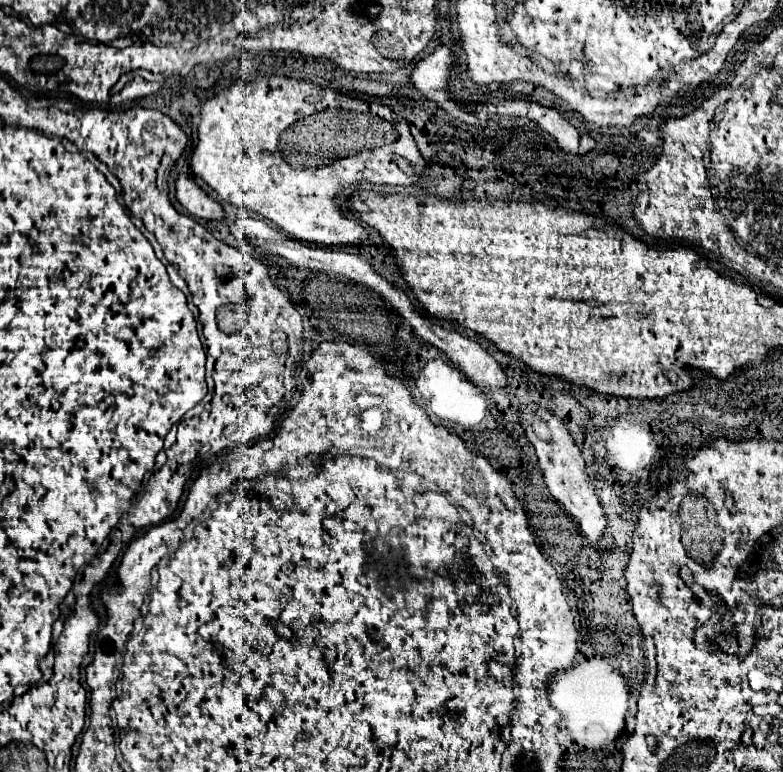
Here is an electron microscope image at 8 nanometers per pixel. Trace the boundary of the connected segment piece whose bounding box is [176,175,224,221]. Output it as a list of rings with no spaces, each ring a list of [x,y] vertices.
[[[180,175],[176,181],[176,199],[180,205],[190,213],[200,219],[208,221],[222,221],[224,219],[224,209],[218,201],[210,199],[192,179],[186,175]]]

